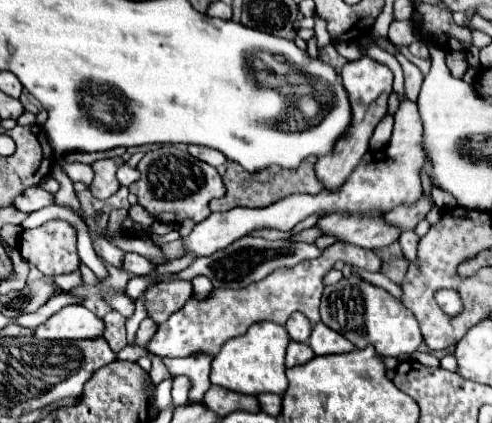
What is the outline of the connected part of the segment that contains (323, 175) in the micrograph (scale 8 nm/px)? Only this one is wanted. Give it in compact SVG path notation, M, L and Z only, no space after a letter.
M361 57L357 61L345 63L345 67L341 69L341 81L353 105L353 125L349 127L349 133L345 133L345 137L337 143L337 149L333 149L329 157L319 157L315 163L317 179L323 183L327 191L339 189L349 179L349 173L353 173L353 169L359 165L361 157L369 149L369 139L375 131L375 125L387 113L387 97L393 87L393 73L389 67L373 61L371 57Z

